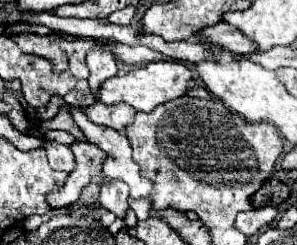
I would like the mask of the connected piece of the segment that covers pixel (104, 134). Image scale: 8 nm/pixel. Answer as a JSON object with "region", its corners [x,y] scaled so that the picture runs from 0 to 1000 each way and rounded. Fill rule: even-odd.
{"region":[[[232,429],[226,445],[246,494],[266,510],[273,543],[286,551],[286,567],[360,624],[360,649],[347,665],[347,714],[421,739],[441,771],[441,804],[502,804],[508,755],[502,739],[488,739],[488,722],[475,722],[455,657],[441,649],[441,592],[428,559],[387,527],[306,502],[273,437]]]}

